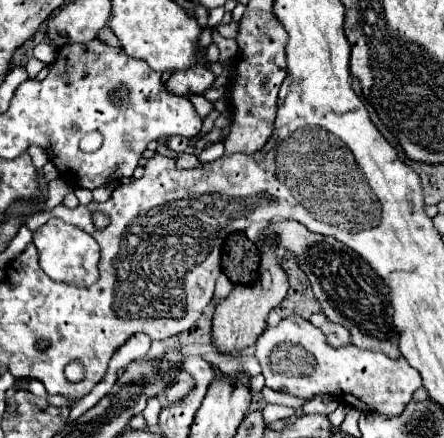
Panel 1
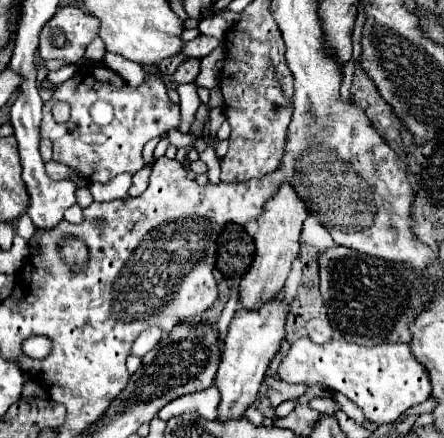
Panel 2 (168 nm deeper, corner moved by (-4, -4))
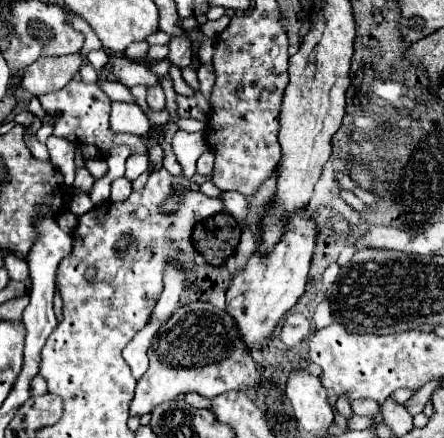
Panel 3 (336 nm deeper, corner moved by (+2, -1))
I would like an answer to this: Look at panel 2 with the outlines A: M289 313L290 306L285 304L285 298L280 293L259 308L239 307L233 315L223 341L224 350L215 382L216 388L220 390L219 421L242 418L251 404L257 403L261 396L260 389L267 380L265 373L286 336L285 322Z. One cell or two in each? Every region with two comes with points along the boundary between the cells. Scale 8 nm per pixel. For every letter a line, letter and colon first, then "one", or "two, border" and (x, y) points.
A: one

